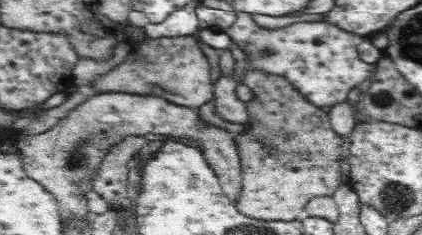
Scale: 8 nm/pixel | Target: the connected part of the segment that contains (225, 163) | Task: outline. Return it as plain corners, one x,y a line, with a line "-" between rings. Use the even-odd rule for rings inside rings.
105,92
91,97
73,109
65,118
60,119
56,125
41,134
23,134
18,140
18,155
22,159
22,167
26,175
40,183
41,186
54,195
58,202
58,208
63,216
85,216
90,210
86,193
93,190
92,180
101,163
107,157
110,147
119,145
127,137
141,137
148,134
173,136
181,141
198,143
199,149
203,150
209,166
218,178
222,190
231,201
239,201
241,194
241,159
237,153
237,135
225,129
205,124
197,110
184,106
177,106
168,100
157,96
139,96
121,94
120,92

